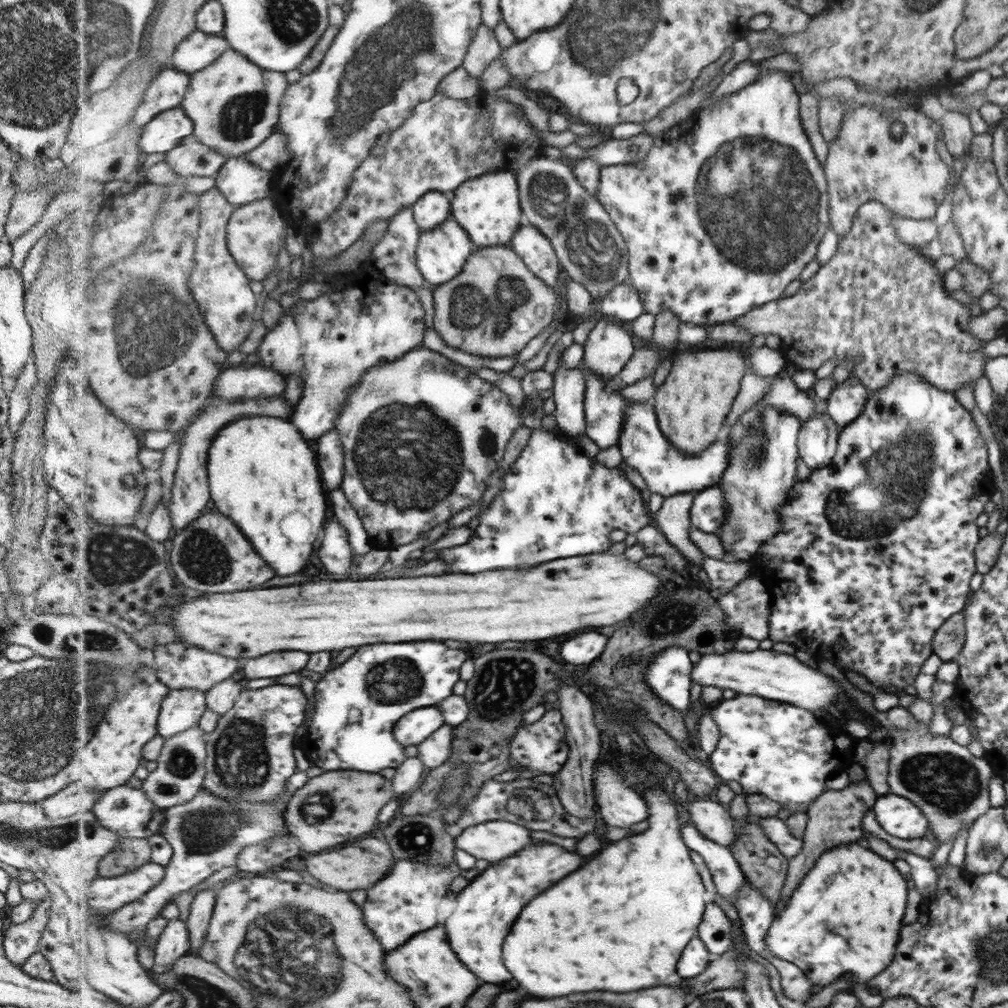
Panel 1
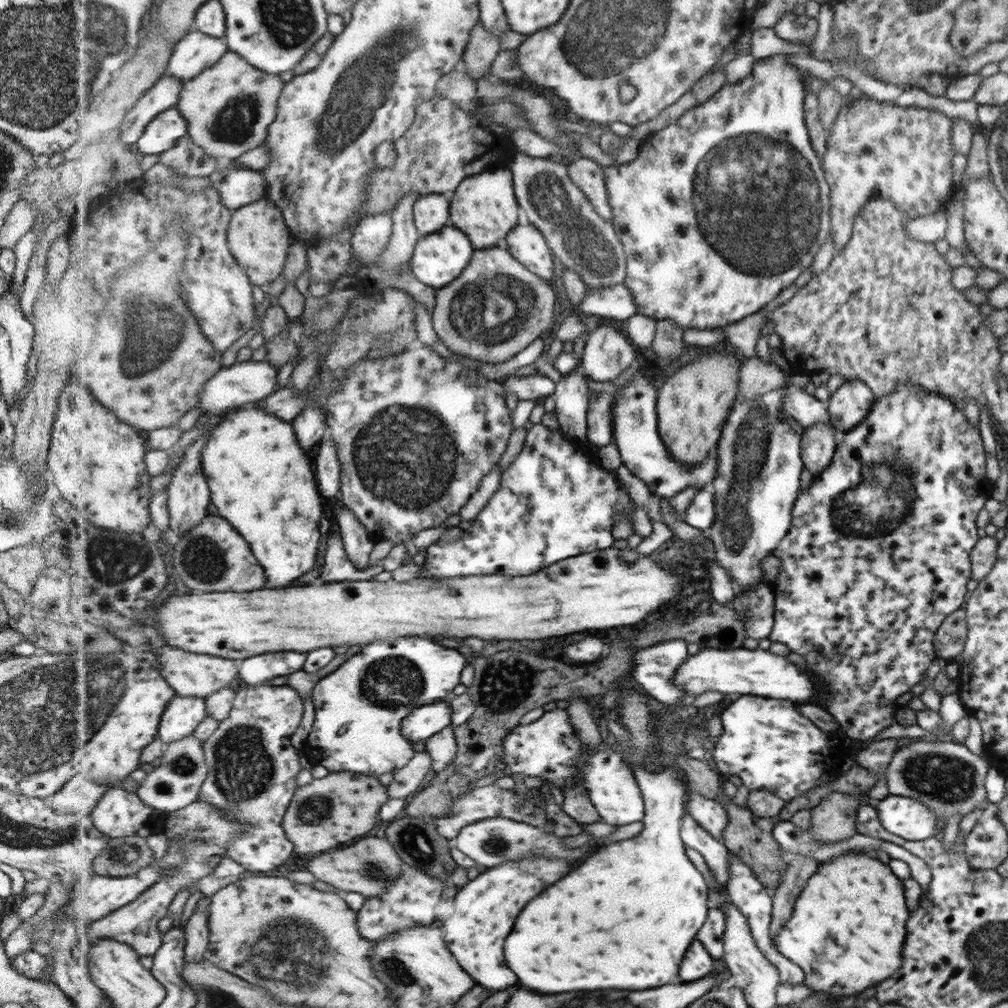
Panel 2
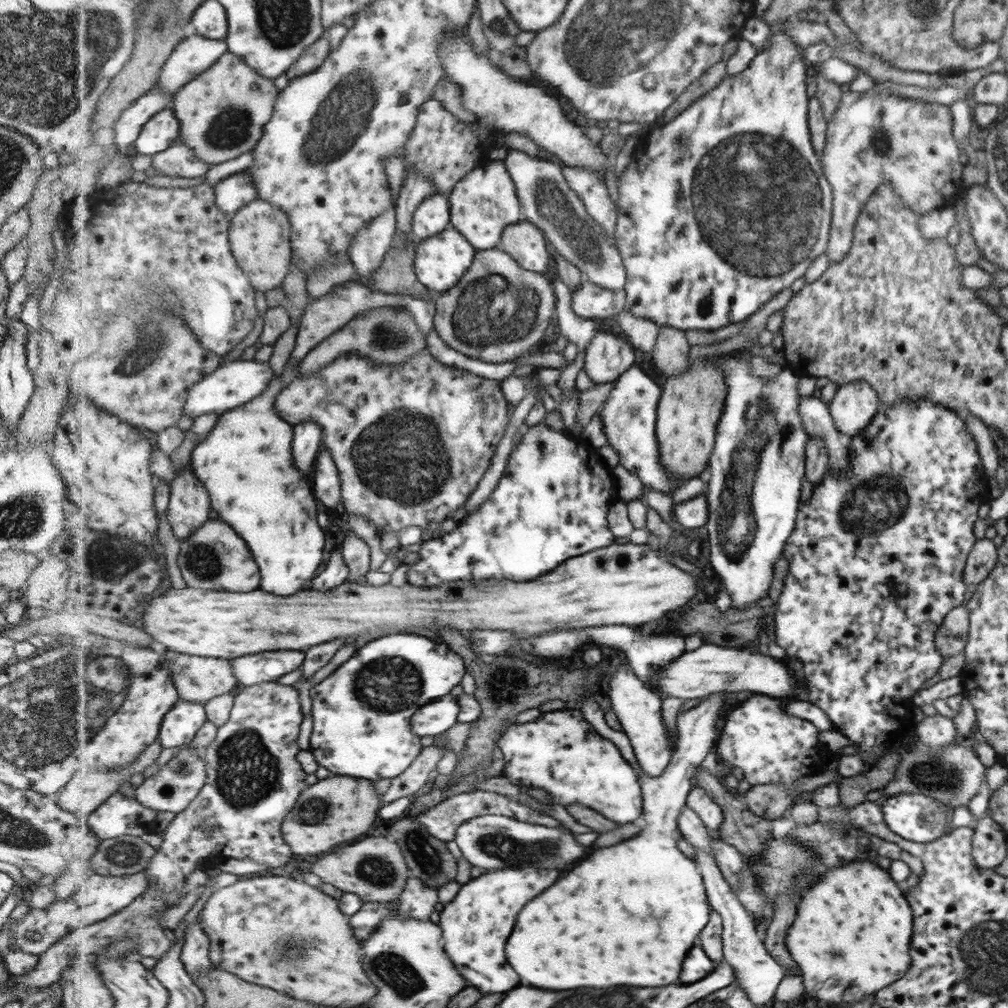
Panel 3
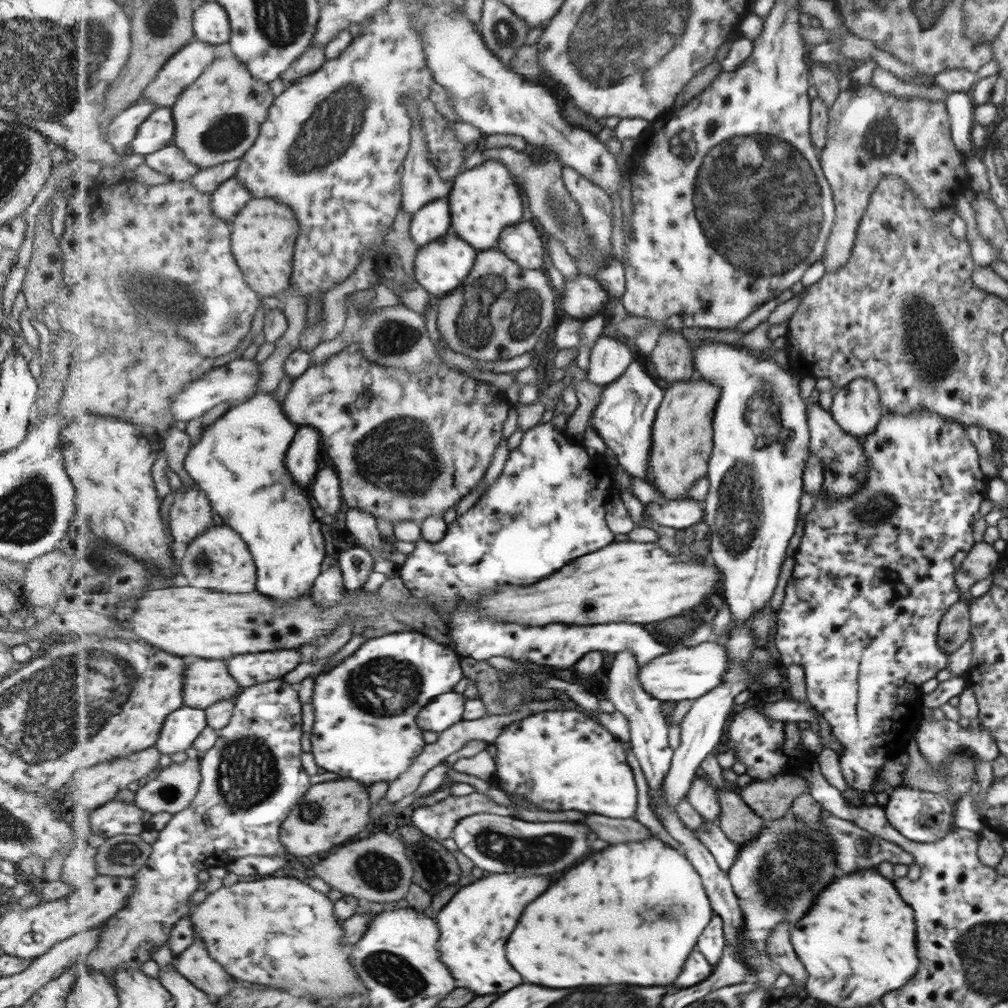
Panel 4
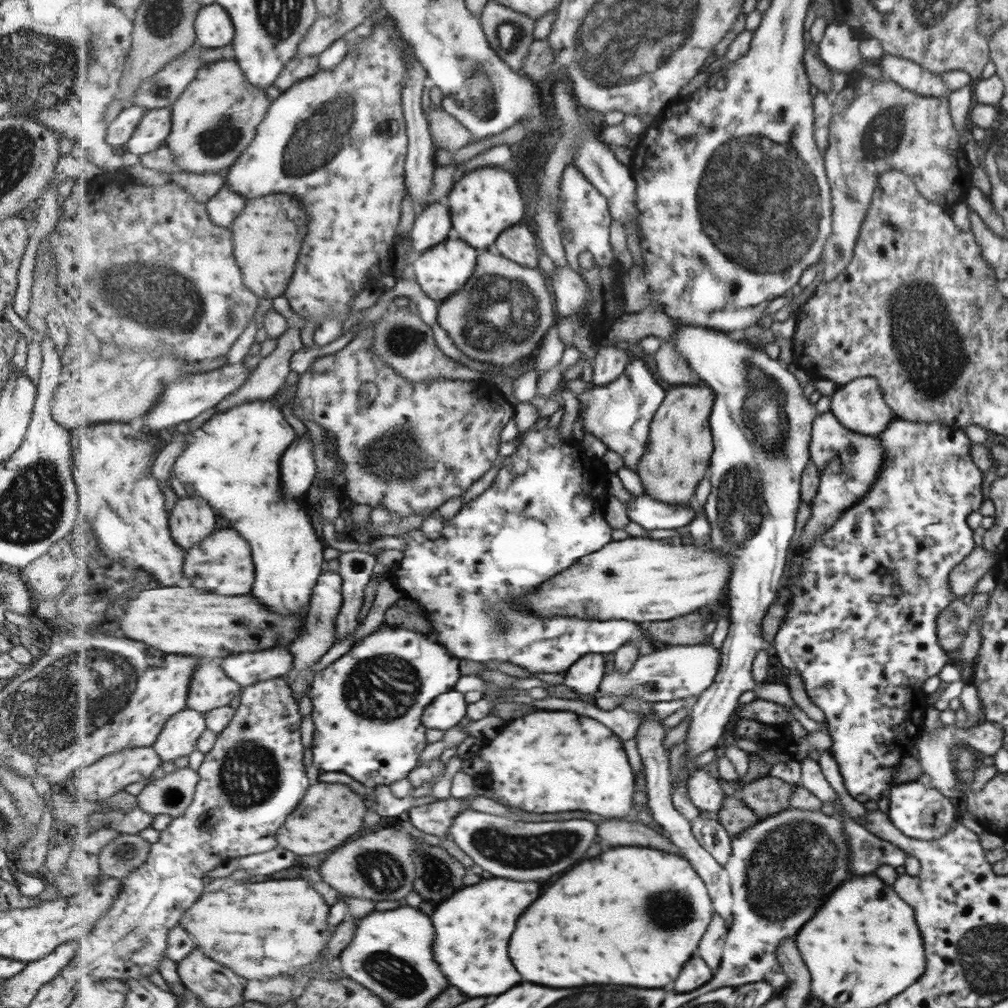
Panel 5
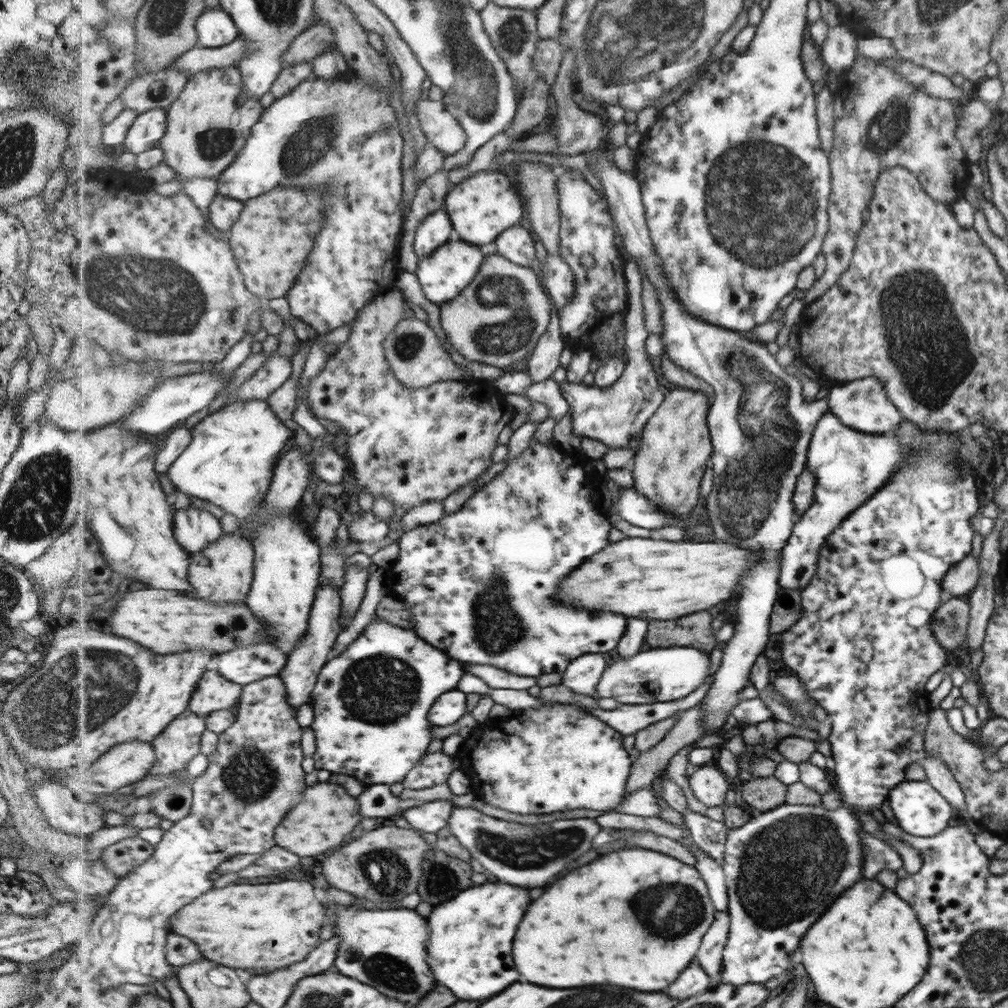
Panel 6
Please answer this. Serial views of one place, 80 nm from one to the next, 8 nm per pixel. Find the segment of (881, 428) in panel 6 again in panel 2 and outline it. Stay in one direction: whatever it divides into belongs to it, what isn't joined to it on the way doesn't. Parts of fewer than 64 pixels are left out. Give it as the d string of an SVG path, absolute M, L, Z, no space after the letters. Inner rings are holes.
M845 380L829 396L828 422L835 432L842 435L860 424L868 416L876 401L872 389L862 380Z

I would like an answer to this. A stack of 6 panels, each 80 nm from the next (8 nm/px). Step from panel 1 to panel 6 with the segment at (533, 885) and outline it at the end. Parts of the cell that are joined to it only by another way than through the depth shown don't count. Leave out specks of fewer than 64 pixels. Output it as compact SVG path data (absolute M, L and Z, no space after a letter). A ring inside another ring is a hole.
M489 882L473 886L437 906L429 918L433 942L428 942L429 962L433 962L437 982L451 988L461 1000L485 1000L517 982L519 972L513 962L513 940L529 904L529 888Z

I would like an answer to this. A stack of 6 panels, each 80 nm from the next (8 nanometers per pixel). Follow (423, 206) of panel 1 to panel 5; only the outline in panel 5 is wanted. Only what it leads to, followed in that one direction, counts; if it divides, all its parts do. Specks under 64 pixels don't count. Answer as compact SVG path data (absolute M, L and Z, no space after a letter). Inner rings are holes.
M433 203L417 214L413 230L410 232L416 254L424 253L447 239L451 227L453 228L453 223L449 205Z

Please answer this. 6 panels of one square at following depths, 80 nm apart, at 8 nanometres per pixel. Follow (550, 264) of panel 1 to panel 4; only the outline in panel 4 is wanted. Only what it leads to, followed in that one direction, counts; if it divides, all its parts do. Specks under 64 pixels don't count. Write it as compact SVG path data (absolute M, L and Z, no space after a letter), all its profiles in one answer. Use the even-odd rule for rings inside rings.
M525 221L509 226L501 234L498 248L525 269L543 270L546 245L545 237L539 234L539 230Z

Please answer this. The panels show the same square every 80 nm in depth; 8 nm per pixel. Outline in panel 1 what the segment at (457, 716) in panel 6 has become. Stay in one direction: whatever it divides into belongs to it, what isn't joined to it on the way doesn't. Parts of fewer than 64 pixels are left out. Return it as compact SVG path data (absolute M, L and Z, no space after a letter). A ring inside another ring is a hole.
M438 705L425 706L400 718L393 734L405 747L413 744L419 746L445 723L445 717Z

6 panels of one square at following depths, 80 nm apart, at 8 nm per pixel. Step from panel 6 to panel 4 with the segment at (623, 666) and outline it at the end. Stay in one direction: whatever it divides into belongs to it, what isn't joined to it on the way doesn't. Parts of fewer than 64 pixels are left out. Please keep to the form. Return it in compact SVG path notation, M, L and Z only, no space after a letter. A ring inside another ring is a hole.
M679 642L671 652L652 660L650 664L641 666L638 677L643 688L661 702L679 700L694 702L724 684L724 677L730 669L730 664L732 660L725 642L702 642L694 647L685 647Z

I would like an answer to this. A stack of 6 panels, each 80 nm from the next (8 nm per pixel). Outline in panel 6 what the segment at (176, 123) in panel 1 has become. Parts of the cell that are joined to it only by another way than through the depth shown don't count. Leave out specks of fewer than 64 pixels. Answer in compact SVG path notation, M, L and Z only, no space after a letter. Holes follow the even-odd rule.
M156 108L137 117L130 126L125 144L126 151L141 154L159 147L168 132L168 109Z

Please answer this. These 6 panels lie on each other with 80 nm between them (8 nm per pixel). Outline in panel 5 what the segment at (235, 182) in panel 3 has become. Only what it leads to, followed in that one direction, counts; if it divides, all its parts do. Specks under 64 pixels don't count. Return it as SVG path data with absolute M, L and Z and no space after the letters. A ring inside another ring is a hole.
M223 185L221 190L206 204L210 217L219 225L231 227L235 218L244 212L248 198L233 187Z

